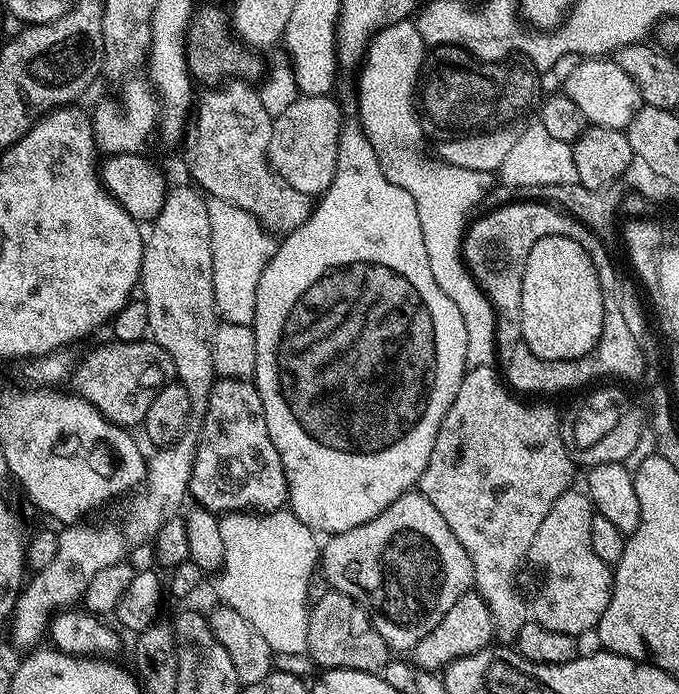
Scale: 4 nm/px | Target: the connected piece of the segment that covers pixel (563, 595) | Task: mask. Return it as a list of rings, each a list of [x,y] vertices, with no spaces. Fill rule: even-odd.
[[[569,490],[562,493],[558,498],[558,502],[554,502],[554,506],[550,510],[550,514],[546,514],[546,518],[542,518],[542,526],[538,526],[538,534],[534,534],[534,542],[530,542],[530,550],[528,551],[527,563],[537,564],[542,571],[545,572],[544,581],[540,584],[540,589],[536,592],[536,597],[530,600],[530,619],[538,626],[546,626],[546,630],[558,630],[558,634],[570,634],[571,636],[583,637],[583,632],[591,633],[599,624],[602,614],[606,614],[606,606],[612,600],[612,578],[613,569],[606,562],[602,562],[602,558],[598,558],[598,554],[594,554],[594,546],[590,546],[590,526],[592,525],[592,517],[594,509],[592,501],[588,499],[583,491]]]

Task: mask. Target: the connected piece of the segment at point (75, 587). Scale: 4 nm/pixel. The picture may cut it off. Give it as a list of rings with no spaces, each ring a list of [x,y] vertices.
[[[77,522],[65,527],[57,535],[56,553],[50,566],[35,573],[23,585],[20,597],[16,600],[16,608],[10,617],[13,642],[20,648],[31,649],[36,646],[31,646],[31,644],[38,643],[43,636],[45,639],[58,610],[71,609],[83,601],[86,586],[90,586],[90,578],[94,578],[98,570],[106,570],[106,566],[114,566],[124,559],[122,529],[115,528],[112,524],[104,524],[101,528],[91,528],[88,522]]]

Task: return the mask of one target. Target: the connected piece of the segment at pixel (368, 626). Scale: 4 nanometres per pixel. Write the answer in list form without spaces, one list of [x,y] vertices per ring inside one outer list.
[[[329,590],[321,600],[311,605],[308,614],[308,650],[307,655],[312,656],[316,664],[321,664],[321,669],[345,668],[346,670],[358,670],[359,672],[370,672],[373,674],[383,673],[384,667],[390,659],[388,643],[376,633],[372,626],[369,613],[364,612],[352,601],[353,597],[347,592]]]

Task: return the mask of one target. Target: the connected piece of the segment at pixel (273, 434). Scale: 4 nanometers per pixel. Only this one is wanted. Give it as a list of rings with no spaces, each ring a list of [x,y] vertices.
[[[341,123],[340,133],[338,134],[338,154],[336,155],[336,177],[330,182],[328,189],[319,197],[318,203],[312,209],[312,217],[302,226],[298,226],[292,232],[287,233],[279,241],[276,252],[270,258],[270,262],[258,282],[254,331],[256,334],[254,383],[262,398],[266,430],[270,434],[270,442],[274,442],[274,450],[278,450],[284,473],[288,479],[288,504],[290,505],[290,511],[307,528],[311,528],[320,534],[335,534],[350,530],[354,526],[362,526],[366,522],[370,522],[378,514],[382,514],[382,510],[386,510],[386,506],[390,506],[396,499],[403,496],[405,492],[417,487],[420,476],[426,470],[426,462],[430,462],[430,450],[434,450],[434,438],[438,434],[442,418],[450,410],[450,406],[458,394],[458,386],[462,382],[464,373],[468,368],[468,363],[466,362],[466,325],[462,323],[462,314],[458,314],[458,306],[454,306],[454,302],[450,302],[450,298],[440,289],[438,282],[434,282],[434,273],[430,270],[430,258],[426,258],[426,242],[422,238],[422,222],[418,222],[418,206],[414,202],[414,198],[410,198],[410,194],[406,194],[406,190],[402,190],[402,186],[394,186],[394,182],[390,182],[384,177],[384,171],[378,162],[378,154],[374,150],[374,146],[370,146],[370,138],[366,138],[366,134],[359,123]]]

